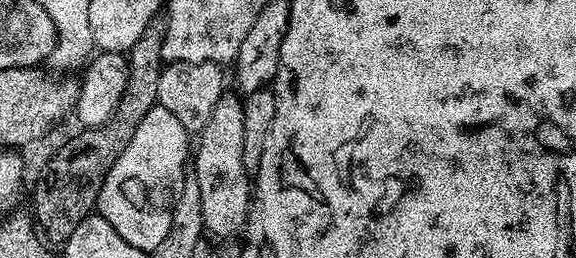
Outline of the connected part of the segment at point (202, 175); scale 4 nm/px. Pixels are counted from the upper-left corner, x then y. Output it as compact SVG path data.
M223 93L212 108L208 124L197 135L198 147L192 150L192 173L200 184L200 212L207 235L226 238L243 229L252 205L252 178L244 168L244 112L242 102Z

